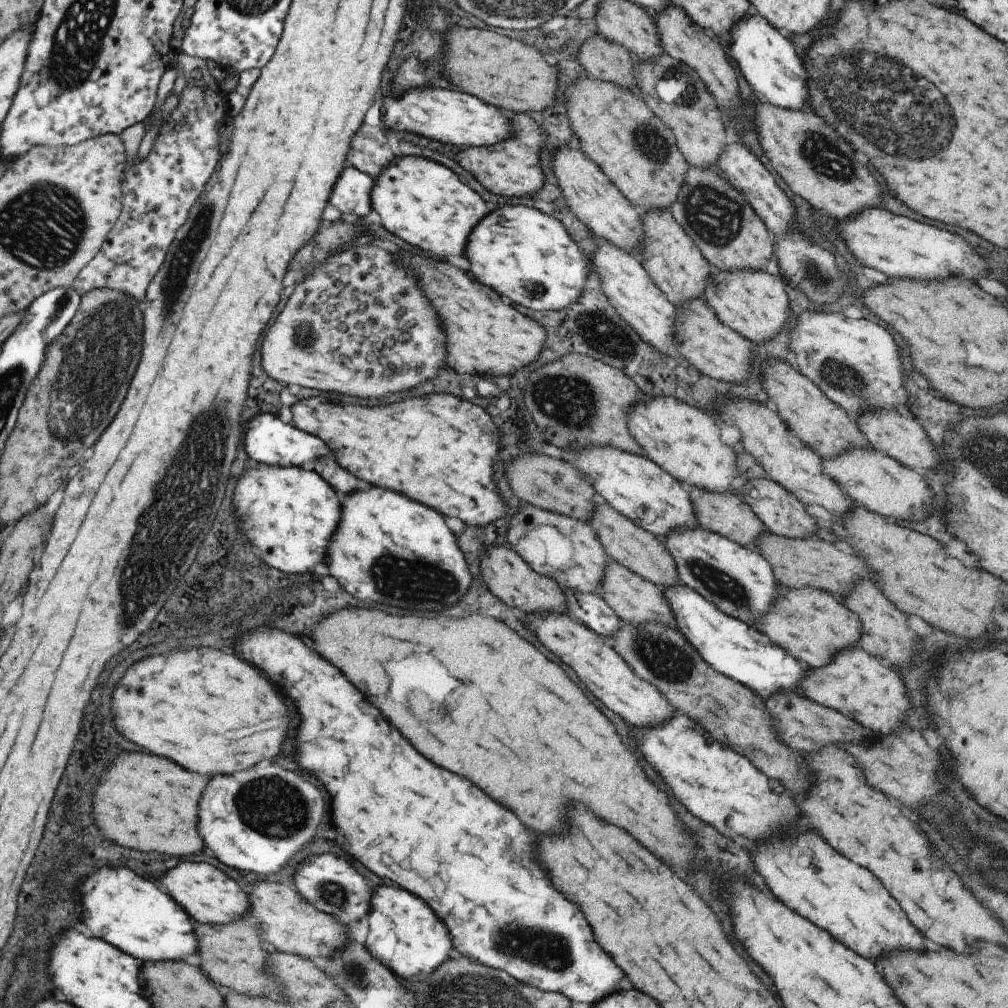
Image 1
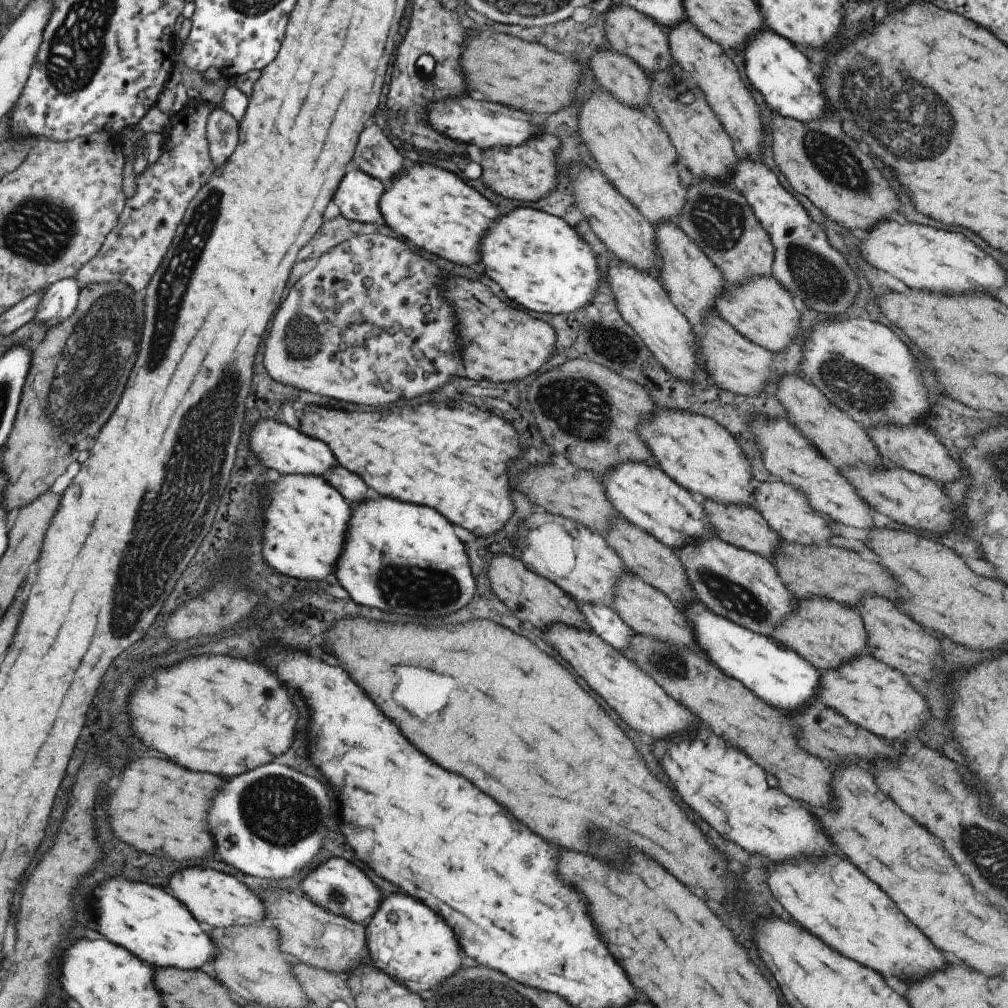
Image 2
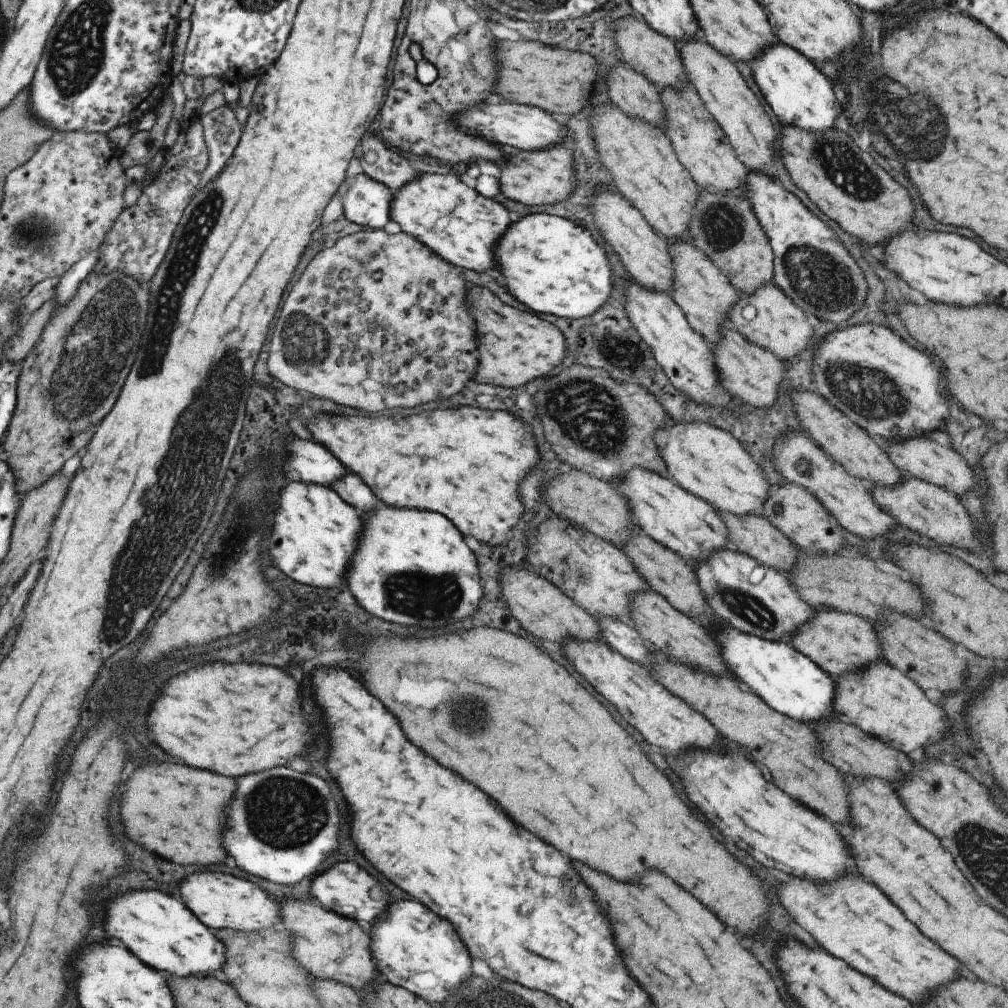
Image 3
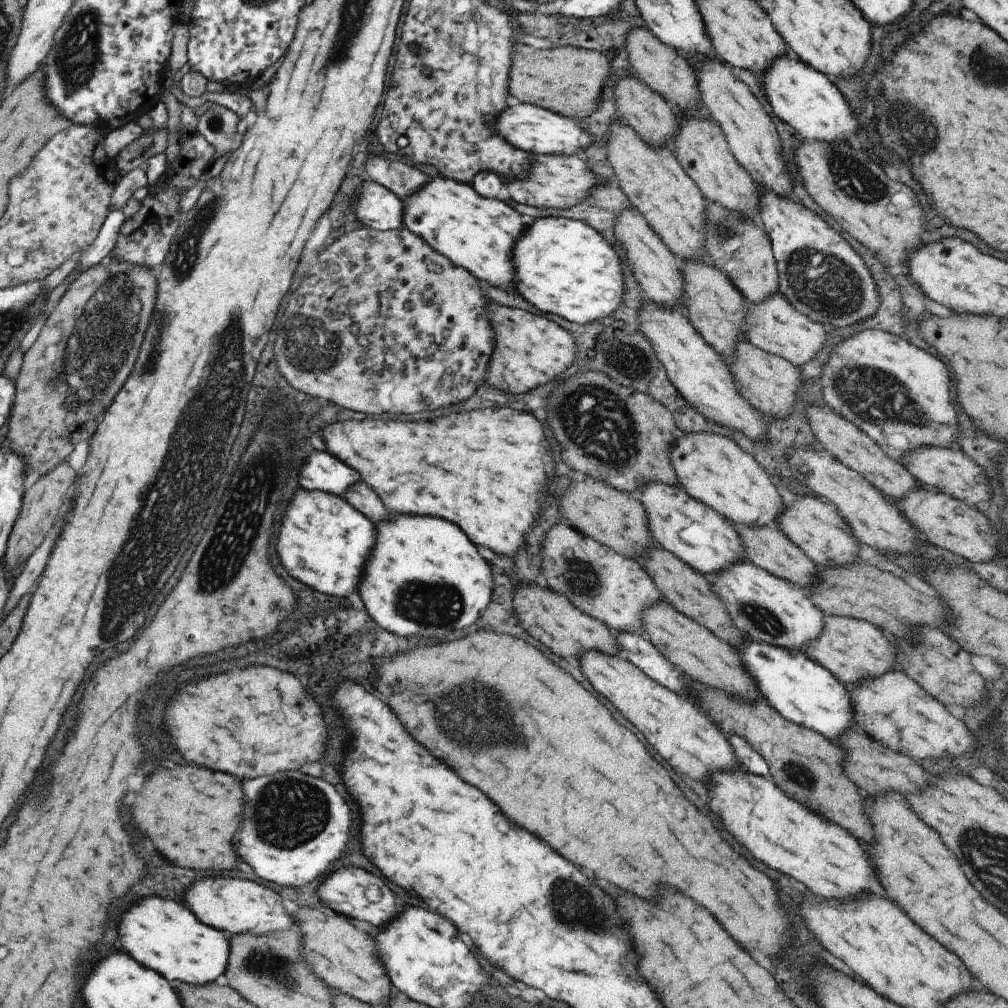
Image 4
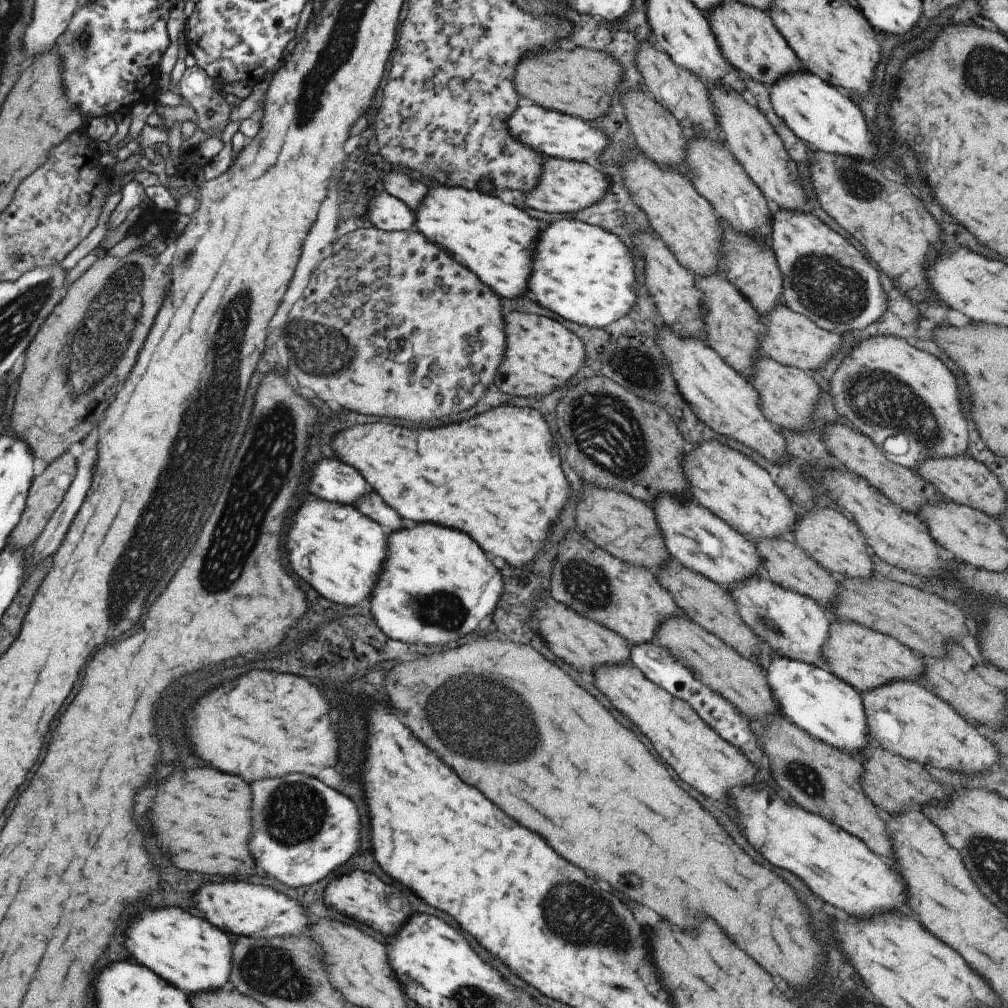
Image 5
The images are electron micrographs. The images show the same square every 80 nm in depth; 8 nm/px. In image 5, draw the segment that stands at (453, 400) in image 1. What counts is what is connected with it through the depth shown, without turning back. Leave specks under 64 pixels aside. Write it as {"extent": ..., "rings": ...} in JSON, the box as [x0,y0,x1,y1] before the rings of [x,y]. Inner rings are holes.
{"extent":[331,406,573,567],"rings":[[[499,406],[469,420],[449,422],[437,428],[403,428],[379,420],[341,430],[331,440],[331,450],[341,462],[355,468],[381,500],[401,518],[407,518],[407,522],[435,522],[457,528],[473,538],[486,554],[498,556],[514,567],[532,565],[563,504],[573,498],[559,467],[561,462],[549,427],[531,408]]]}

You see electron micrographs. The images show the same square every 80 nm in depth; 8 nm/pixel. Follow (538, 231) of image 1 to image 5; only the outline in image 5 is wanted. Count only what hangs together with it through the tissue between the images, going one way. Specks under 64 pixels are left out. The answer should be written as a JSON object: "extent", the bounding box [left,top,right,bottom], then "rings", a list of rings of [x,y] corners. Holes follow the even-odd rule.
{"extent":[526,219,641,328],"rings":[[[573,219],[546,223],[537,235],[532,252],[532,265],[526,286],[527,296],[565,320],[577,322],[587,328],[599,328],[621,318],[635,306],[636,284],[641,282],[633,276],[636,266],[637,260],[632,248],[625,242],[622,243],[611,231]]]}

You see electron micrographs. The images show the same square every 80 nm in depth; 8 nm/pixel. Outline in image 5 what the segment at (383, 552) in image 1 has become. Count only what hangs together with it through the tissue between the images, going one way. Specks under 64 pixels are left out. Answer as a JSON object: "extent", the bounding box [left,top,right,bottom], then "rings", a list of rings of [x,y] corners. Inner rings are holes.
{"extent":[368,522,503,646],"rings":[[[404,522],[403,527],[396,531],[387,531],[386,536],[389,542],[389,558],[384,558],[377,585],[368,596],[371,616],[375,618],[377,628],[385,632],[385,636],[401,642],[407,640],[415,644],[443,646],[451,640],[459,640],[467,632],[473,632],[475,624],[483,616],[493,612],[503,590],[503,579],[488,559],[489,555],[463,532],[433,524],[412,523],[407,526],[407,522]]]}

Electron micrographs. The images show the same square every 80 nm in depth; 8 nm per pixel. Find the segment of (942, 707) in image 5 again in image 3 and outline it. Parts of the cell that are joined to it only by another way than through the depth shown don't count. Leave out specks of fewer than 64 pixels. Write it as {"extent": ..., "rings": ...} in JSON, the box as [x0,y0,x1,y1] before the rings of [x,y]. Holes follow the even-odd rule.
{"extent":[829,661,947,754],"rings":[[[873,661],[856,671],[829,678],[836,692],[832,704],[836,714],[905,754],[939,740],[947,728],[943,710],[931,704],[910,678],[885,661]]]}

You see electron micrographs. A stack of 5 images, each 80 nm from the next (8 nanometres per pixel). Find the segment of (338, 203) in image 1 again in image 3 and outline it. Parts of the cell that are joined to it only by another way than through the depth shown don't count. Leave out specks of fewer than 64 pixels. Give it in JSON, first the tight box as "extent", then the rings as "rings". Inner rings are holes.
{"extent":[341,174,392,230],"rings":[[[355,174],[347,180],[347,190],[341,196],[343,216],[357,225],[375,230],[383,229],[391,220],[391,202],[392,192],[365,174]]]}

